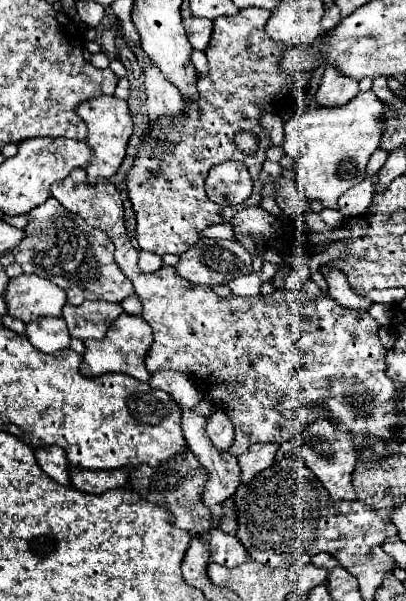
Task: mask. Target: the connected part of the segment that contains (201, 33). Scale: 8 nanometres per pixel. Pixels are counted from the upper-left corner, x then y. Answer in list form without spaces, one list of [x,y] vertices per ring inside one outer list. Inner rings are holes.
[[[188,17],[188,19],[184,19],[184,27],[186,27],[186,35],[194,49],[204,51],[206,45],[210,45],[210,37],[212,37],[212,21],[210,19]]]

